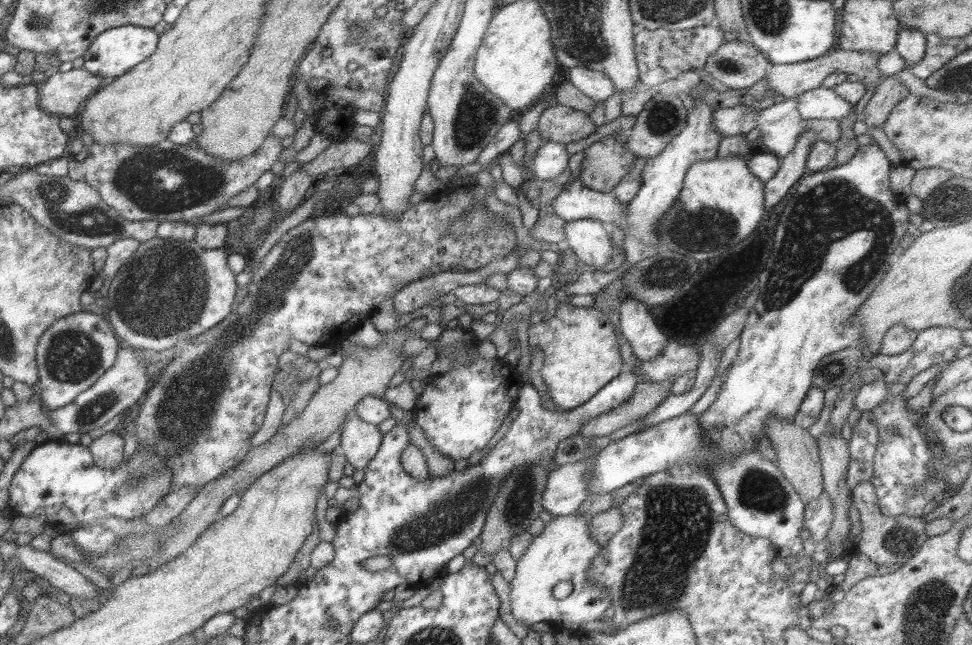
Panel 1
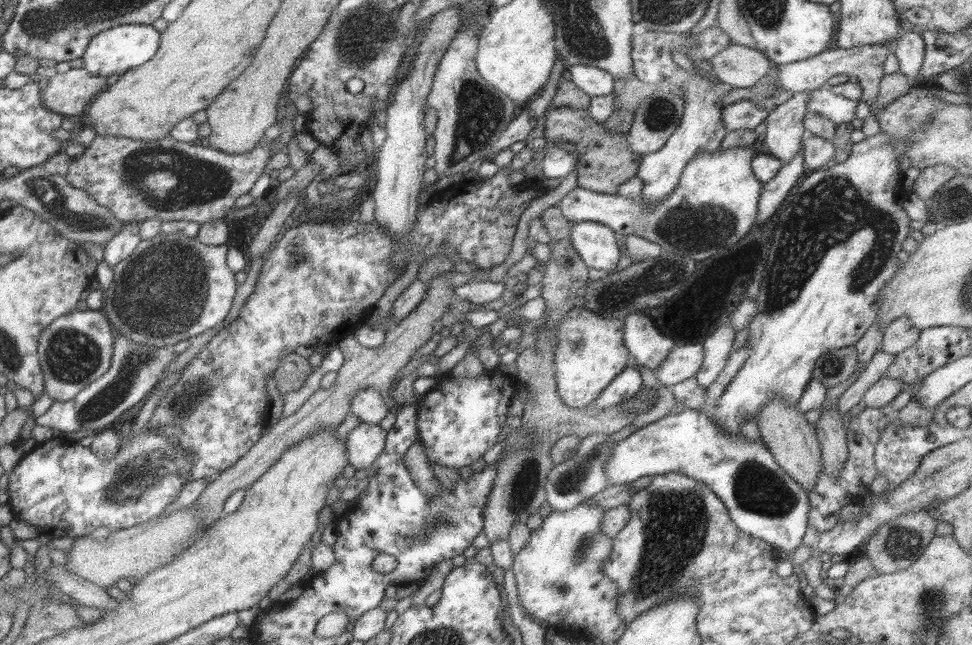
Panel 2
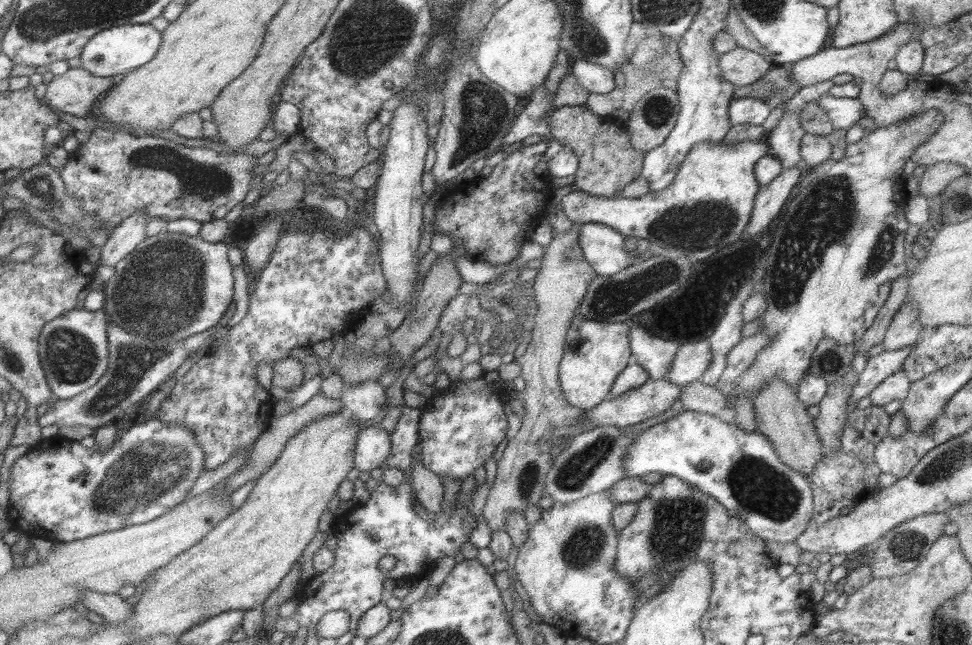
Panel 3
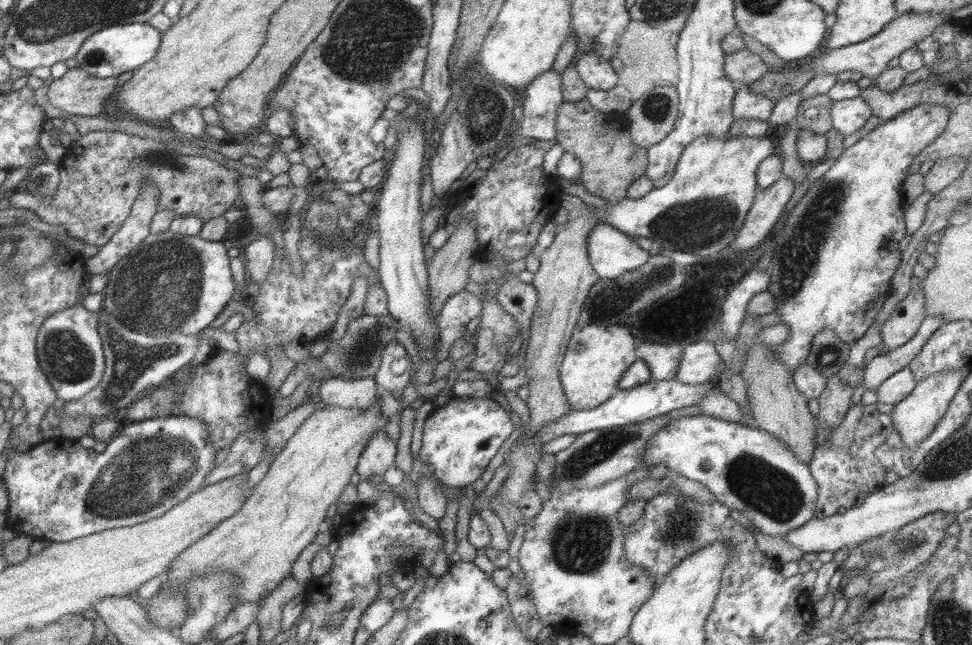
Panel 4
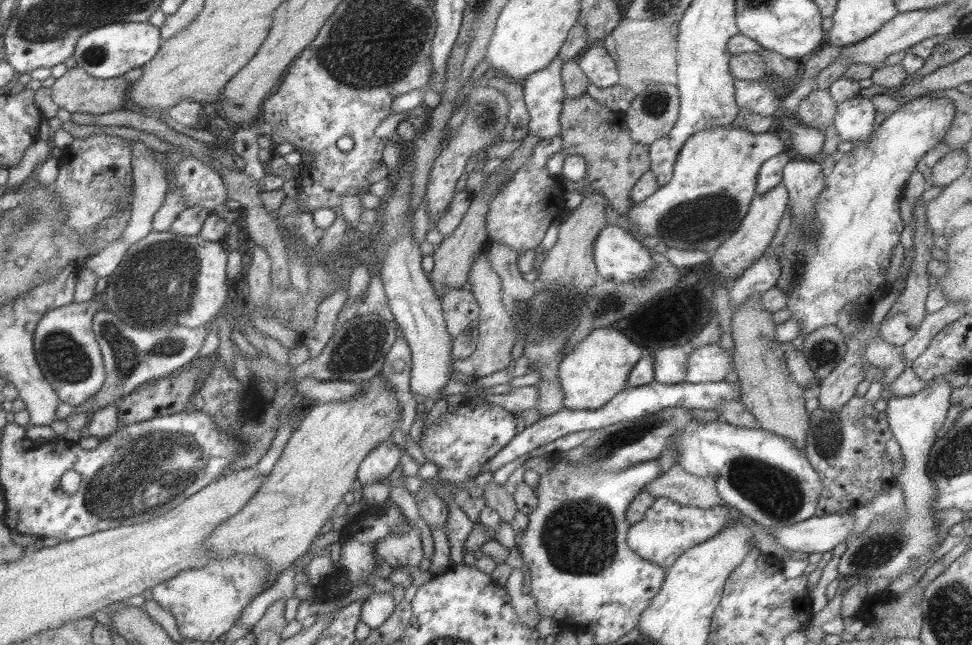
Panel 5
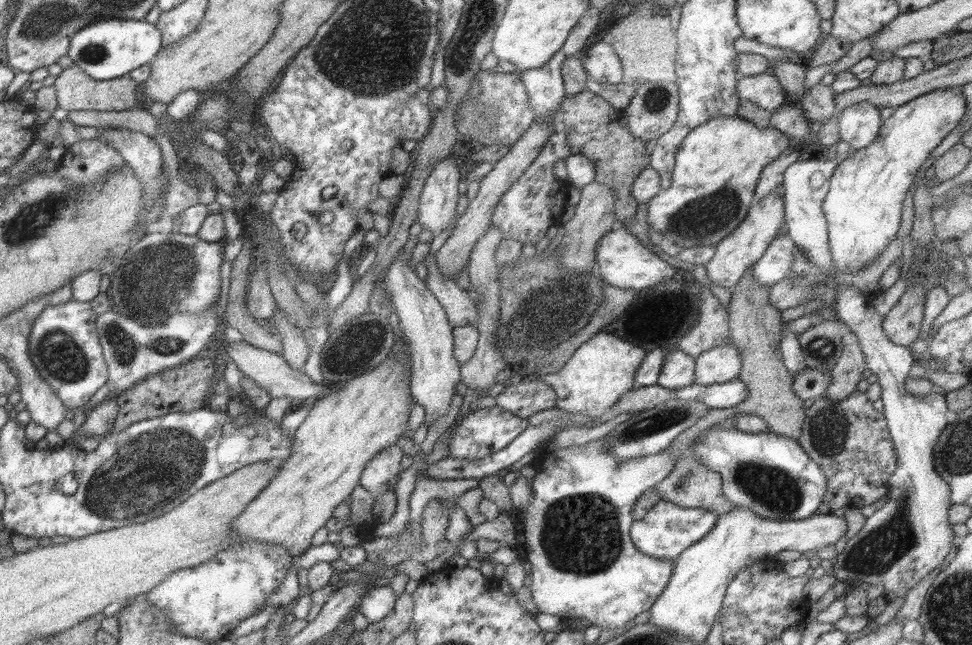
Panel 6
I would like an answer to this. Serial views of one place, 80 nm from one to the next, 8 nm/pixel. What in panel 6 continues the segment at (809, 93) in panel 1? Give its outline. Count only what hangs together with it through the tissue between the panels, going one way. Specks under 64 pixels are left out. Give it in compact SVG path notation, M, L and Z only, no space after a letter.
M868 102L850 104L836 114L838 117L840 141L845 142L851 150L865 148L865 146L876 139L879 129L882 127L879 109Z

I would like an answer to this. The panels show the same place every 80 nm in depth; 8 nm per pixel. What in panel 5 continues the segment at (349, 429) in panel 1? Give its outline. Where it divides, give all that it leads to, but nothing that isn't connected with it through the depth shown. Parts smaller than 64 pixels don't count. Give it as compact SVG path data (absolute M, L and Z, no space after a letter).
M391 440L379 443L359 464L356 479L363 485L387 478L399 463L399 455L400 448L397 448Z

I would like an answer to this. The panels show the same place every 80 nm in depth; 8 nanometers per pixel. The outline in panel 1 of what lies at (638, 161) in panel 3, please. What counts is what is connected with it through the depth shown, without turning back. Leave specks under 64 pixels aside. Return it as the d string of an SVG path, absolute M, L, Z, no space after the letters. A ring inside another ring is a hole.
M557 104L543 110L536 126L543 141L564 145L589 136L596 128L586 112ZM611 135L600 138L597 143L592 143L582 151L582 154L584 157L580 163L579 183L591 190L604 193L611 193L638 160L637 156L626 148L625 139L613 138Z

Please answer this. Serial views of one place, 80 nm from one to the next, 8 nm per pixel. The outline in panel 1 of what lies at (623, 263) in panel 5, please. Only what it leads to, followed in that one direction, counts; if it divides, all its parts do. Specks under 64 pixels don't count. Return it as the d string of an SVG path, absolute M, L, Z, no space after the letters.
M582 218L564 224L563 246L571 249L580 263L593 266L595 269L601 269L611 260L613 254L614 248L611 237L611 229L602 222Z

